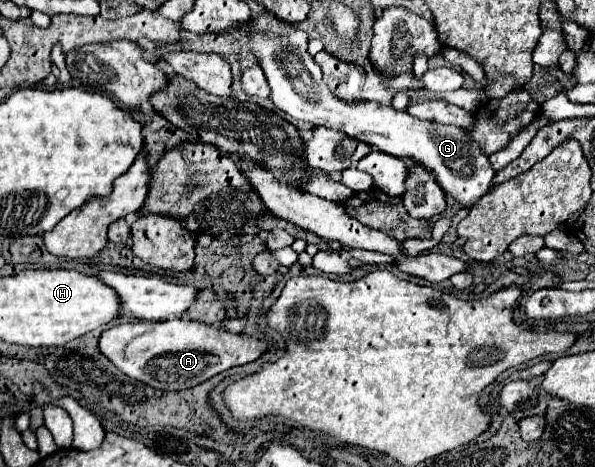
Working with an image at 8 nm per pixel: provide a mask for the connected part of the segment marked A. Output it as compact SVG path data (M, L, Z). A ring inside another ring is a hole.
M187 318L165 322L129 322L101 334L101 352L129 378L161 390L187 390L229 368L249 364L269 350L267 340L247 334L231 334L221 326L211 326Z

